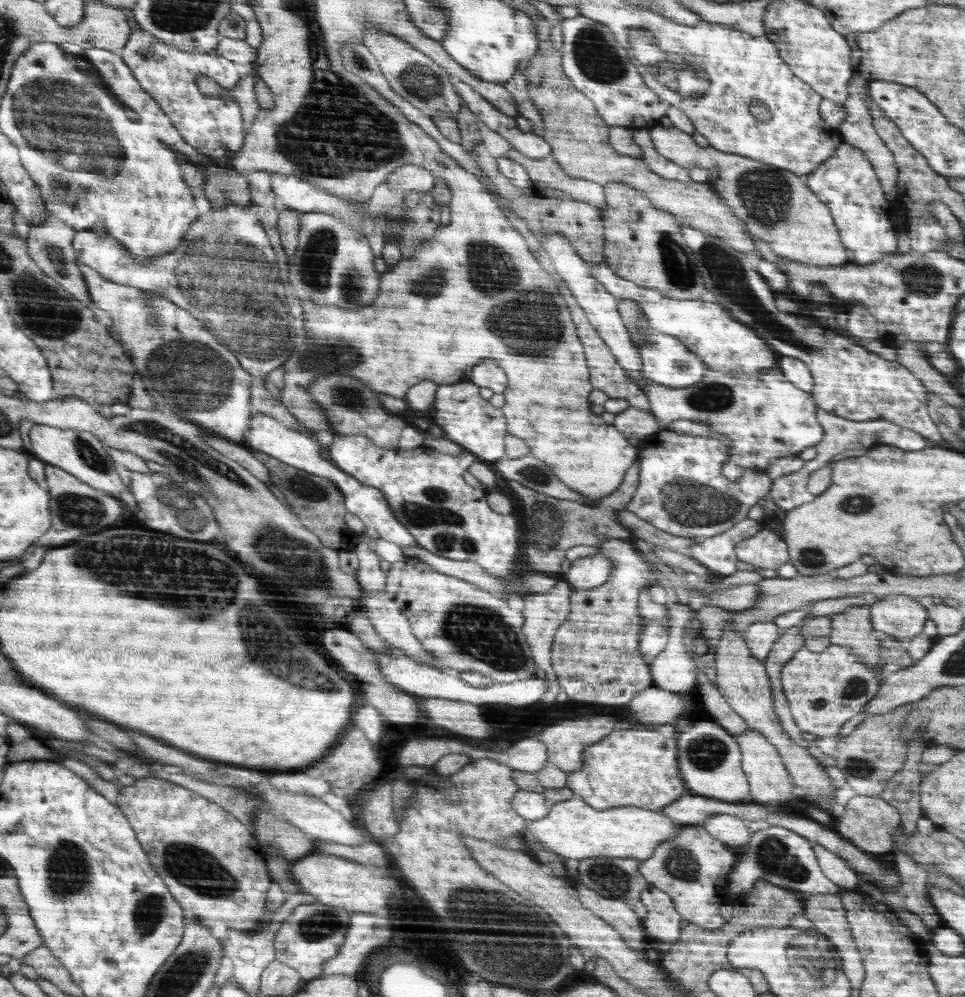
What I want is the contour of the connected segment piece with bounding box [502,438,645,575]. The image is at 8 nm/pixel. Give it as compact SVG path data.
M645 438L639 439L640 443L636 446L638 458L633 462L633 466L630 467L620 488L609 494L608 497L601 498L596 506L546 496L514 480L502 482L502 486L511 488L522 500L522 510L524 510L522 560L524 566L528 566L528 568L524 568L524 572L559 575L566 550L572 546L580 546L580 544L594 546L613 538L635 539L633 534L619 522L617 514L620 511L626 511L626 505L631 502L632 495L638 488L638 480L640 480L639 450L644 440Z

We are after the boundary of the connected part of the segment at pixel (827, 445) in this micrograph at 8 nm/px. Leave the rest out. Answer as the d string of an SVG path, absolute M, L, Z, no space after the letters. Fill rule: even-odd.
M819 407L818 410L816 410L816 418L824 429L822 440L814 445L817 452L816 457L812 460L804 461L804 466L802 466L802 469L798 470L798 472L792 472L792 474L788 474L780 478L780 480L774 480L774 490L772 490L774 498L786 498L786 496L790 494L788 490L790 490L790 484L792 484L792 482L796 483L804 478L808 478L812 472L820 470L822 466L830 462L830 459L834 458L836 454L846 452L846 450L856 450L878 445L894 445L902 448L902 450L924 450L924 448L934 446L931 440L924 438L921 434L909 428L902 428L902 426L898 426L898 424L892 424L892 422L884 419L853 421L838 415L828 414L828 412L824 412L824 410L821 410Z

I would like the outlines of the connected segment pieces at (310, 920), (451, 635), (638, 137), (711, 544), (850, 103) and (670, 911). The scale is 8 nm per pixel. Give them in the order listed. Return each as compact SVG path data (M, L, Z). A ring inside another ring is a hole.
M314 902L296 906L294 912L282 921L273 938L275 961L297 970L304 980L311 981L321 976L326 961L338 956L338 949L344 944L348 930L348 912L339 906L324 906Z
M404 557L391 563L385 593L407 618L414 636L451 672L479 672L496 682L514 682L534 677L537 665L522 630L524 612L516 612L504 598L488 594L477 584L442 574L429 564Z
M637 129L633 132L634 142L642 150L641 160L646 163L650 171L661 176L663 179L679 180L690 184L693 182L687 167L667 159L655 149L653 138L650 138L649 129Z
M748 518L722 534L692 543L685 553L694 558L696 562L701 562L713 578L717 578L718 581L722 580L737 571L738 557L734 552L734 547L760 531L761 526L760 521Z
M857 72L853 73L853 77L849 80L848 84L849 98L847 98L847 101L845 102L847 117L838 127L838 130L842 134L842 141L844 143L851 144L852 146L856 146L865 151L869 161L873 163L877 178L880 178L881 186L885 191L885 197L892 202L897 202L898 192L896 184L898 167L894 162L894 155L888 150L888 147L882 142L882 139L878 137L878 134L876 134L876 131L874 131L874 127L872 126L872 117L868 107L865 105L865 98L868 96L868 84L870 84L870 80L866 80L866 78Z
M650 886L641 892L641 901L646 906L647 913L643 922L646 922L644 926L650 936L672 943L677 941L682 918L675 907L672 908L672 900L662 890Z

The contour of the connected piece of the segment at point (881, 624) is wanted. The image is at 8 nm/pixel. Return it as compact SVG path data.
M888 595L868 607L875 629L896 639L918 636L926 622L926 610L914 597Z

